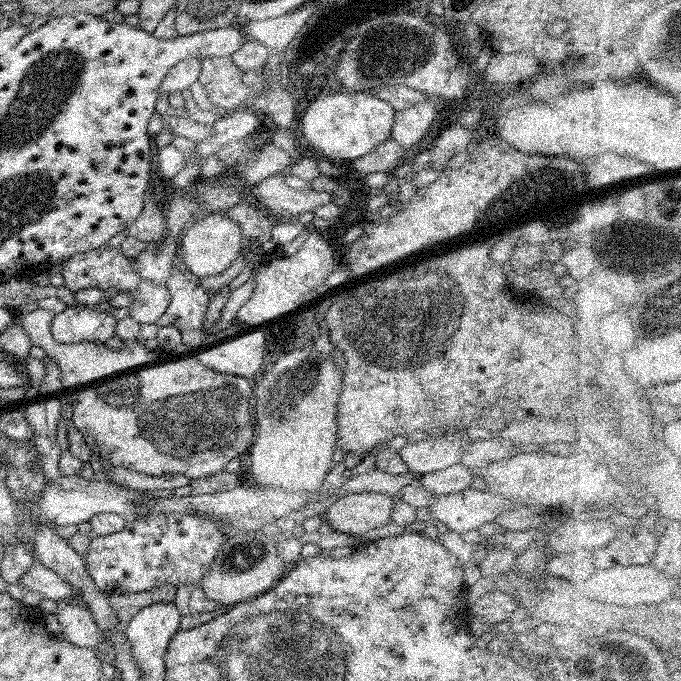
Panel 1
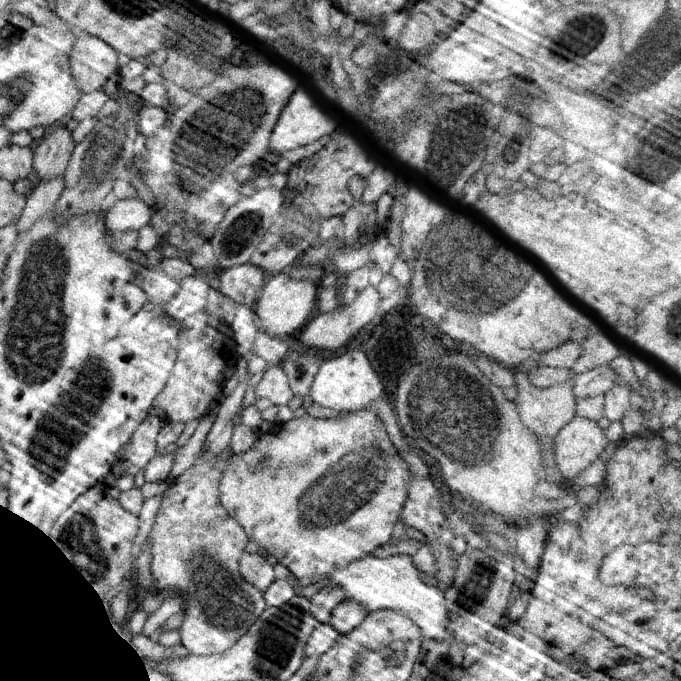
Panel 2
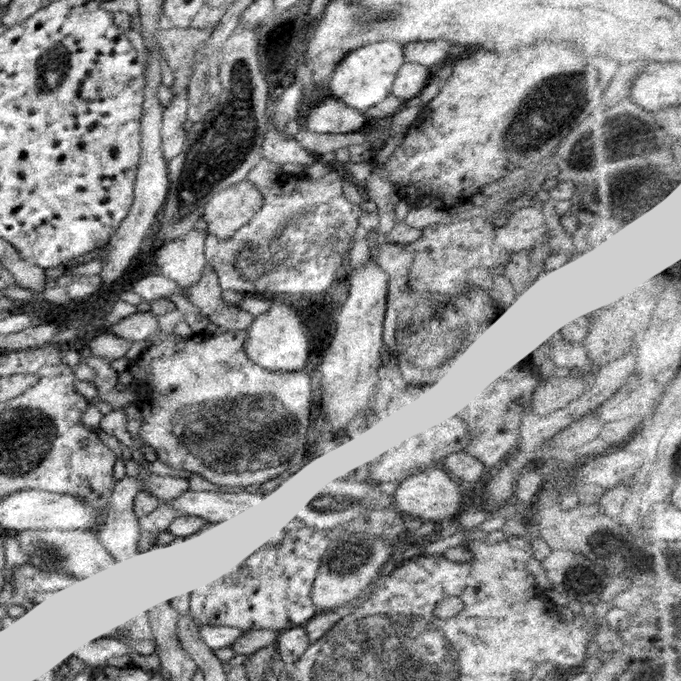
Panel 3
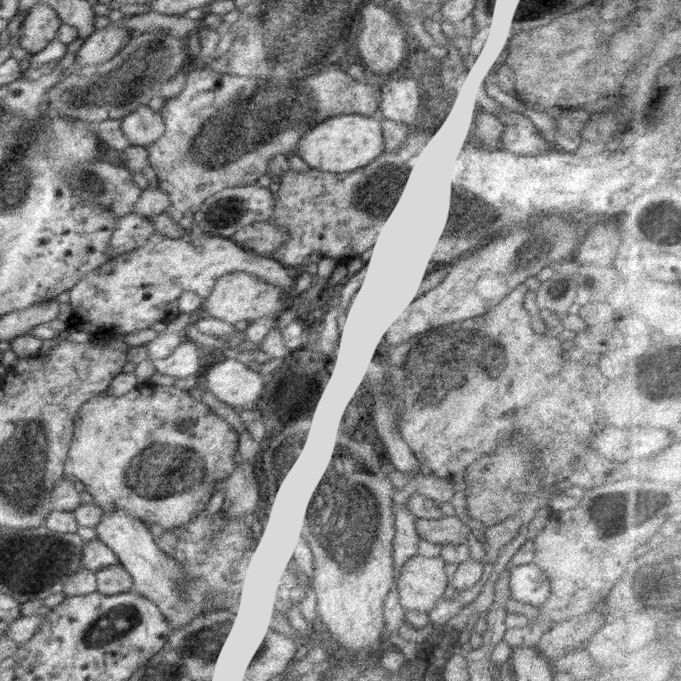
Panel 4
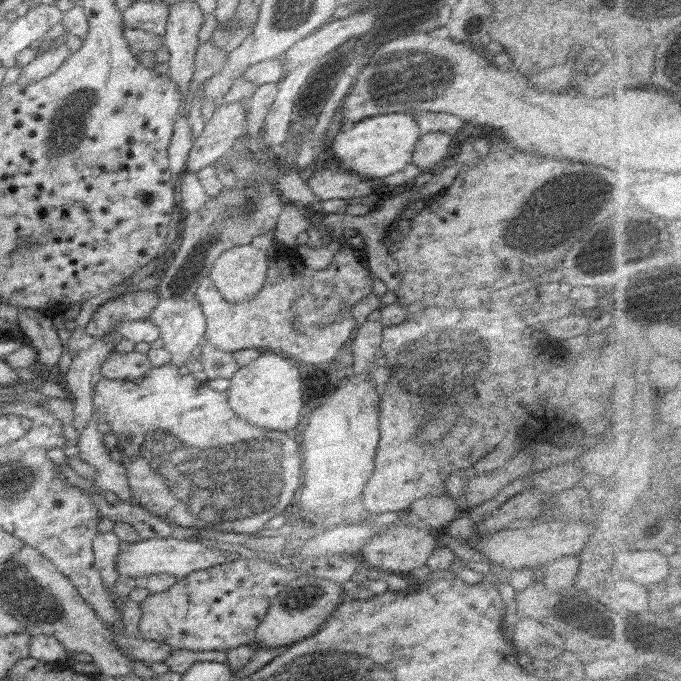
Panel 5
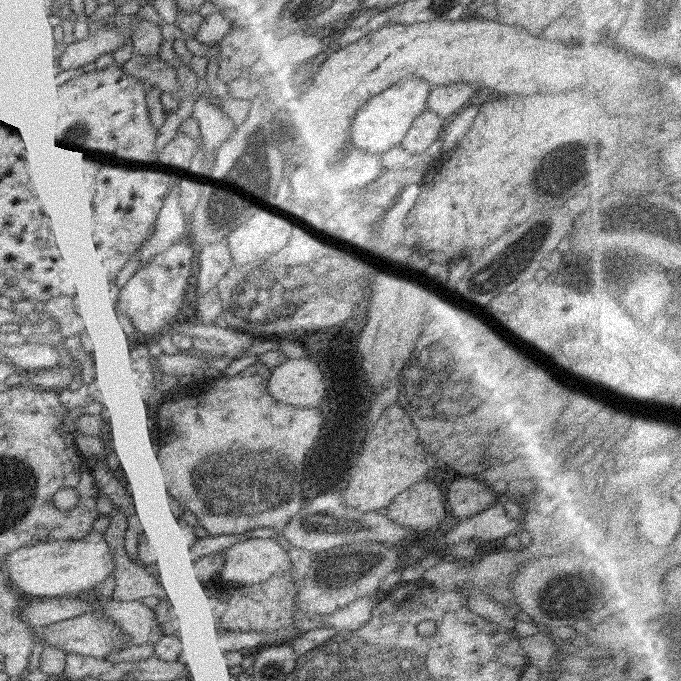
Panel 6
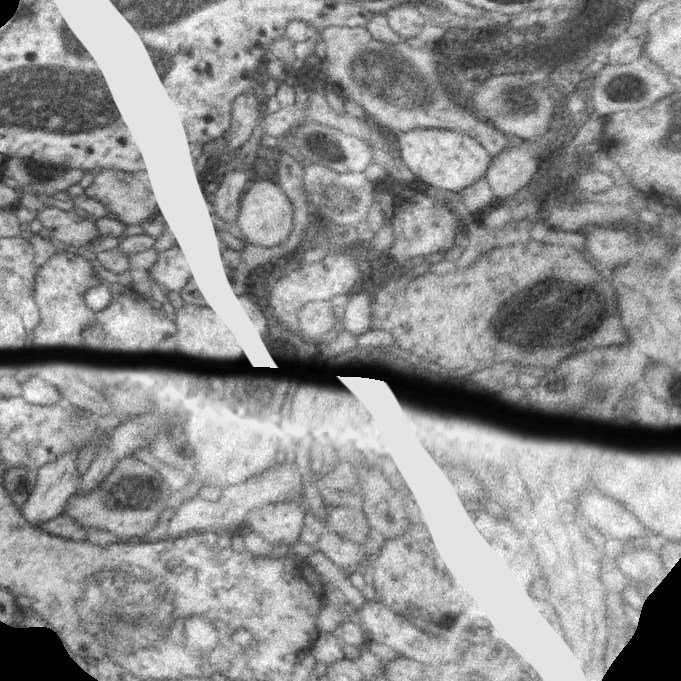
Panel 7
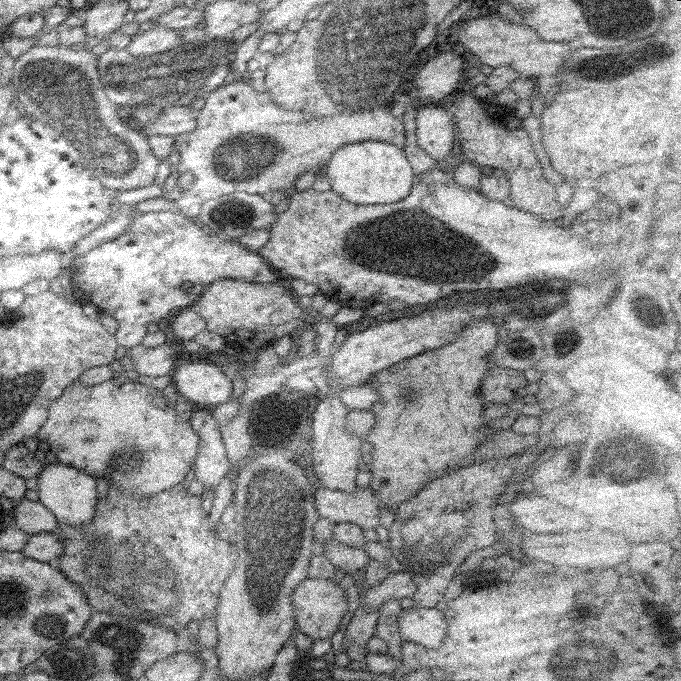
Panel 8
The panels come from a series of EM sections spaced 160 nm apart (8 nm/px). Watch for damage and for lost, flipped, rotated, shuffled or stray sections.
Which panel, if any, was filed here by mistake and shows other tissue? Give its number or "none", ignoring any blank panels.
none

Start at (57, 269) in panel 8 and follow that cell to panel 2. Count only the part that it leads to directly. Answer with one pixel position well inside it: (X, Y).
(141, 449)

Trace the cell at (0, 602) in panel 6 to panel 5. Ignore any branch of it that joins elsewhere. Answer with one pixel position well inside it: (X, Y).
(15, 488)

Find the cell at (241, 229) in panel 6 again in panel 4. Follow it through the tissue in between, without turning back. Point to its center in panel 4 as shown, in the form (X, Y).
(237, 298)

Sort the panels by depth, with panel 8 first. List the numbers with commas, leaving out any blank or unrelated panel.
8, 4, 2, 7, 1, 5, 3, 6

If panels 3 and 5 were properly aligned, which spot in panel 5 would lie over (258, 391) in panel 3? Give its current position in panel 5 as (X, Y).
(249, 443)

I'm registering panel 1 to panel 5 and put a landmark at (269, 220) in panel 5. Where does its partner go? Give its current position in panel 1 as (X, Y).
(247, 191)

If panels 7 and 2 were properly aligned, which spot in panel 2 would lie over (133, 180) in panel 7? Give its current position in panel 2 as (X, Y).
(182, 373)

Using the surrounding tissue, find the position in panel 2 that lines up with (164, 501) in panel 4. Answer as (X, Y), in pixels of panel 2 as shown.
(345, 524)

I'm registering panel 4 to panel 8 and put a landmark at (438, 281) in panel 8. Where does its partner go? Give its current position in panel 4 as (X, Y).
(463, 246)

